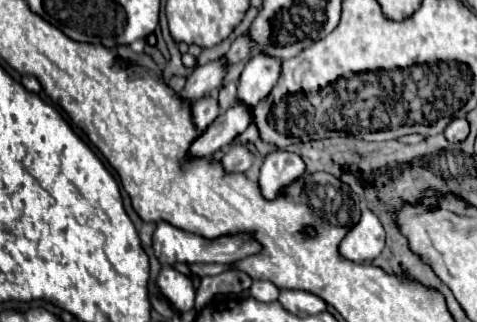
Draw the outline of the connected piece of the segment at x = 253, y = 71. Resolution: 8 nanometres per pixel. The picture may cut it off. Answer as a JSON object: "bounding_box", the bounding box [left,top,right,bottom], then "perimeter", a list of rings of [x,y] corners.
{"bounding_box":[237,53,281,107],"perimeter":[[[263,53],[251,57],[237,83],[237,101],[251,107],[265,99],[273,85],[277,83],[279,71],[281,71],[279,59],[267,57]]]}

